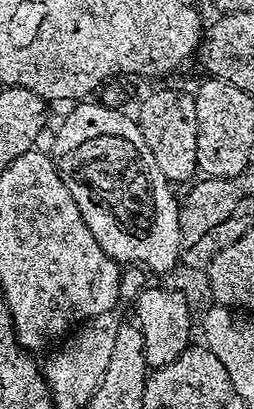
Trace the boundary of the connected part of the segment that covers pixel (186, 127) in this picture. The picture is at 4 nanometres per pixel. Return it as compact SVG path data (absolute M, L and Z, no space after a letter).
M157 91L147 96L139 114L139 126L143 141L147 141L151 153L155 153L155 165L159 165L159 173L163 173L170 184L188 184L198 174L197 118L195 101L190 92Z

